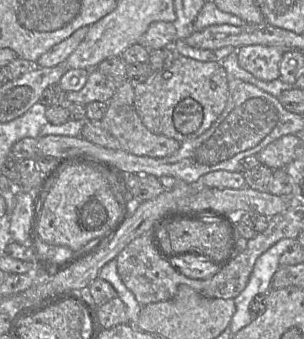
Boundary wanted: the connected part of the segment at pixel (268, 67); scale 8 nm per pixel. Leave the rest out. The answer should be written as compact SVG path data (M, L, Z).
M246 45L237 49L239 66L263 81L280 77L280 62L284 53L265 45Z

